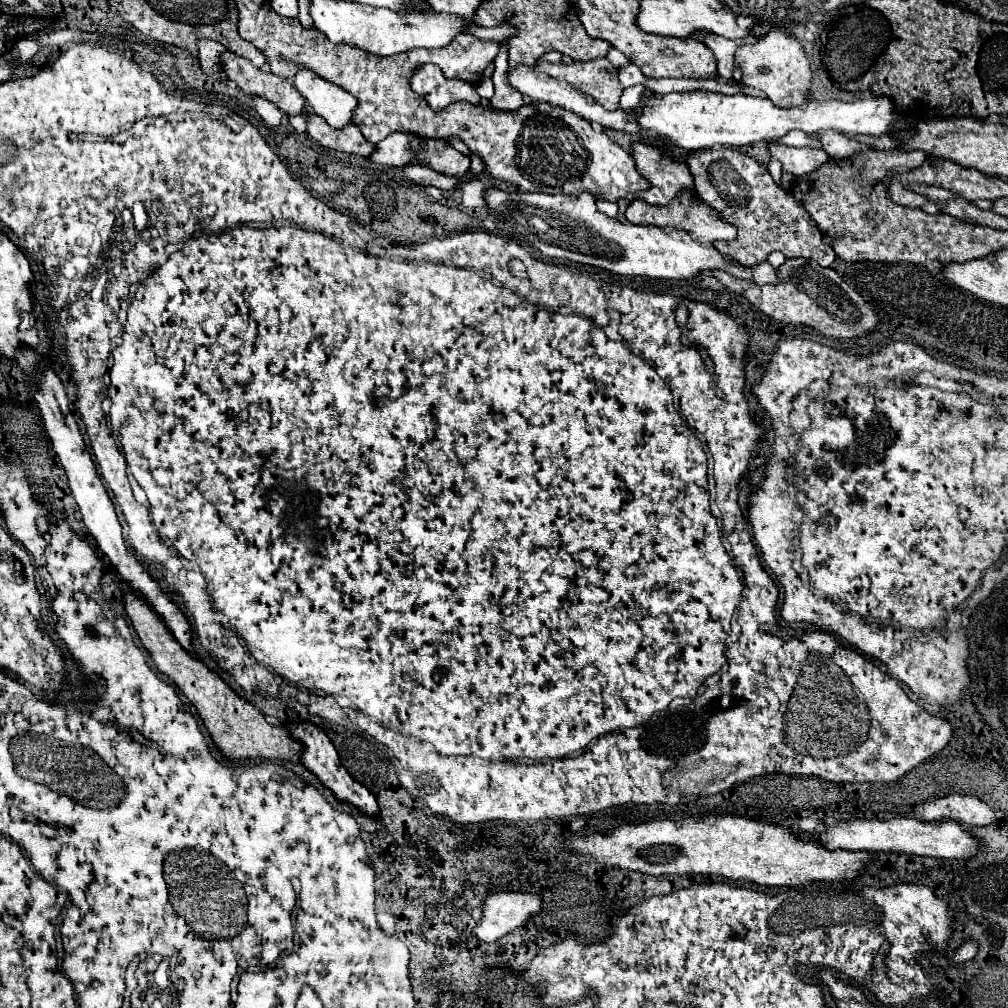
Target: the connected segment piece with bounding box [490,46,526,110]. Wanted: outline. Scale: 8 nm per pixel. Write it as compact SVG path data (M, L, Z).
M500 46L500 52L494 60L494 76L492 76L492 82L494 82L494 96L490 100L492 108L498 108L498 110L516 110L520 106L524 106L524 96L514 90L508 83L506 73L509 70L508 65L508 48Z

